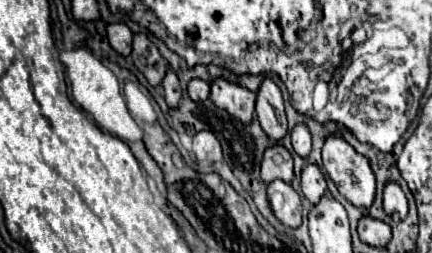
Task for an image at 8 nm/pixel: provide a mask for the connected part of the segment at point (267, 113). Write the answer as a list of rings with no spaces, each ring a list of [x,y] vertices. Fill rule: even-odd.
[[[264,77],[260,89],[256,93],[256,115],[272,141],[280,141],[288,133],[282,91],[274,83],[272,77]]]

